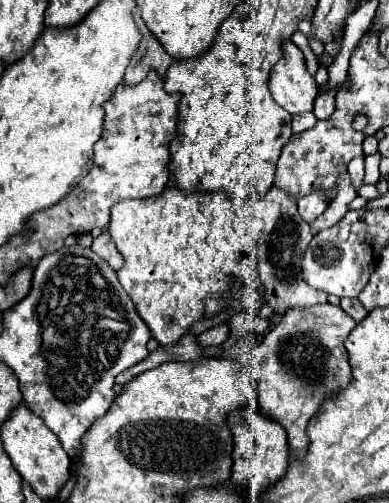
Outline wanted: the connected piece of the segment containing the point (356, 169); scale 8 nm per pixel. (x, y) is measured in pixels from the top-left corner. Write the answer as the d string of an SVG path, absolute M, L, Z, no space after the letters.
M357 156L357 158L355 158L355 160L351 160L351 164L347 166L349 176L351 176L351 180L353 180L355 188L361 188L361 186L363 186L363 174L365 174L363 160L365 160L365 156Z

